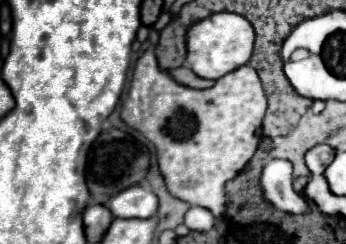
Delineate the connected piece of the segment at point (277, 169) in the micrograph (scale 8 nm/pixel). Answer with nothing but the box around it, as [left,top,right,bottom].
[264,158,306,214]

